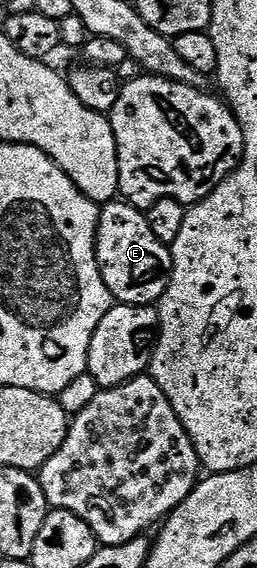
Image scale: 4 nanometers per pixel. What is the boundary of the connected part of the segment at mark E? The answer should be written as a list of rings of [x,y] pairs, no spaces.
[[[112,200],[100,209],[99,234],[95,238],[99,271],[112,299],[124,306],[158,303],[171,279],[171,248],[153,236],[146,213],[126,200]]]

